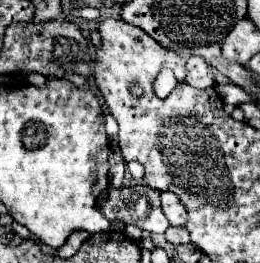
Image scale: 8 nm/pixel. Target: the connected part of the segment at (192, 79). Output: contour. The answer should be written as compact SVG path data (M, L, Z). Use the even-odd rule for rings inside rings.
M200 56L188 58L188 64L186 64L186 82L190 86L194 86L194 88L214 88L216 86L216 78L214 78L212 68Z

